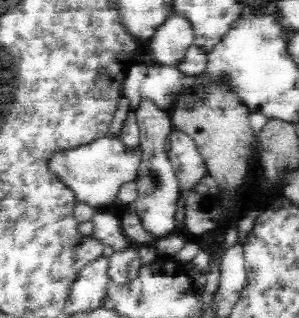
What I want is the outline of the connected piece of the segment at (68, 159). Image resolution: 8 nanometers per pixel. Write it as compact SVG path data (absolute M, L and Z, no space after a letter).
M108 136L91 142L89 145L77 146L72 149L50 150L54 154L44 154L42 160L50 171L50 176L74 193L76 200L98 209L114 207L118 188L130 180L135 180L138 164L140 162L140 149L128 157L128 153L122 149L122 141Z

